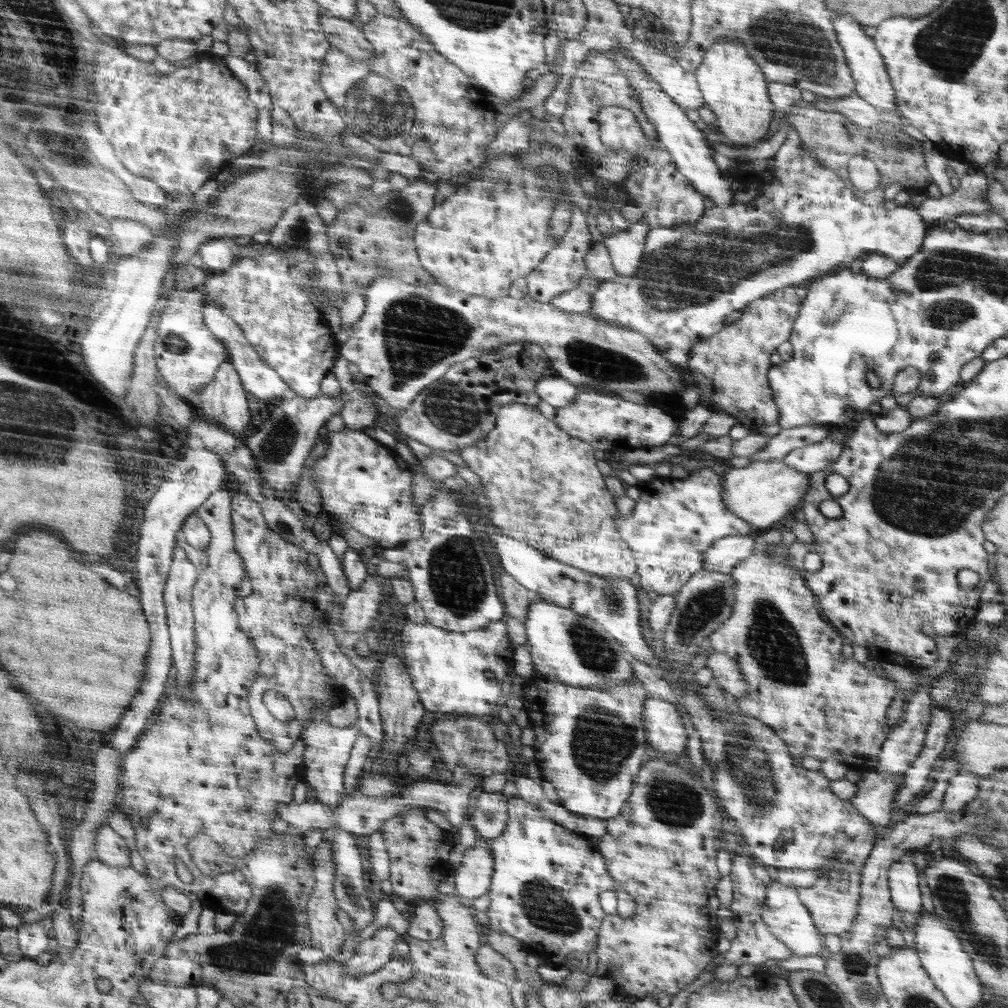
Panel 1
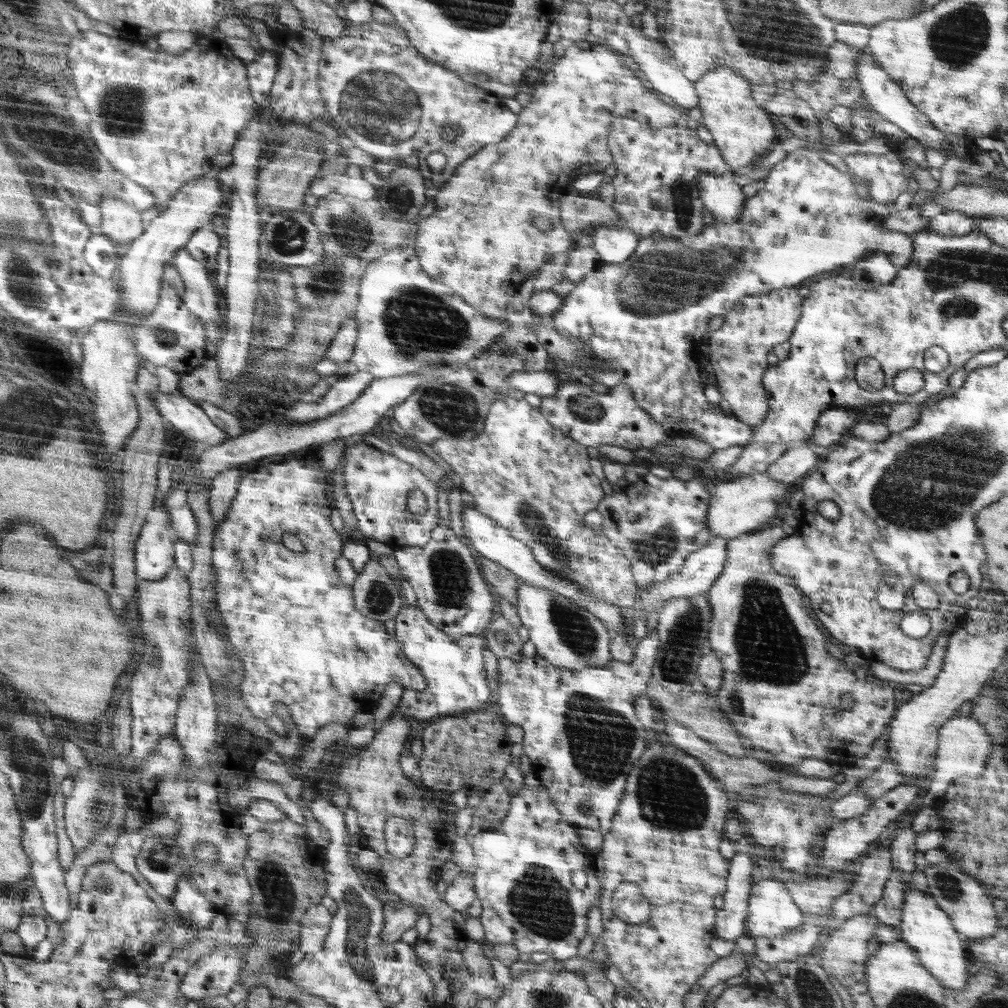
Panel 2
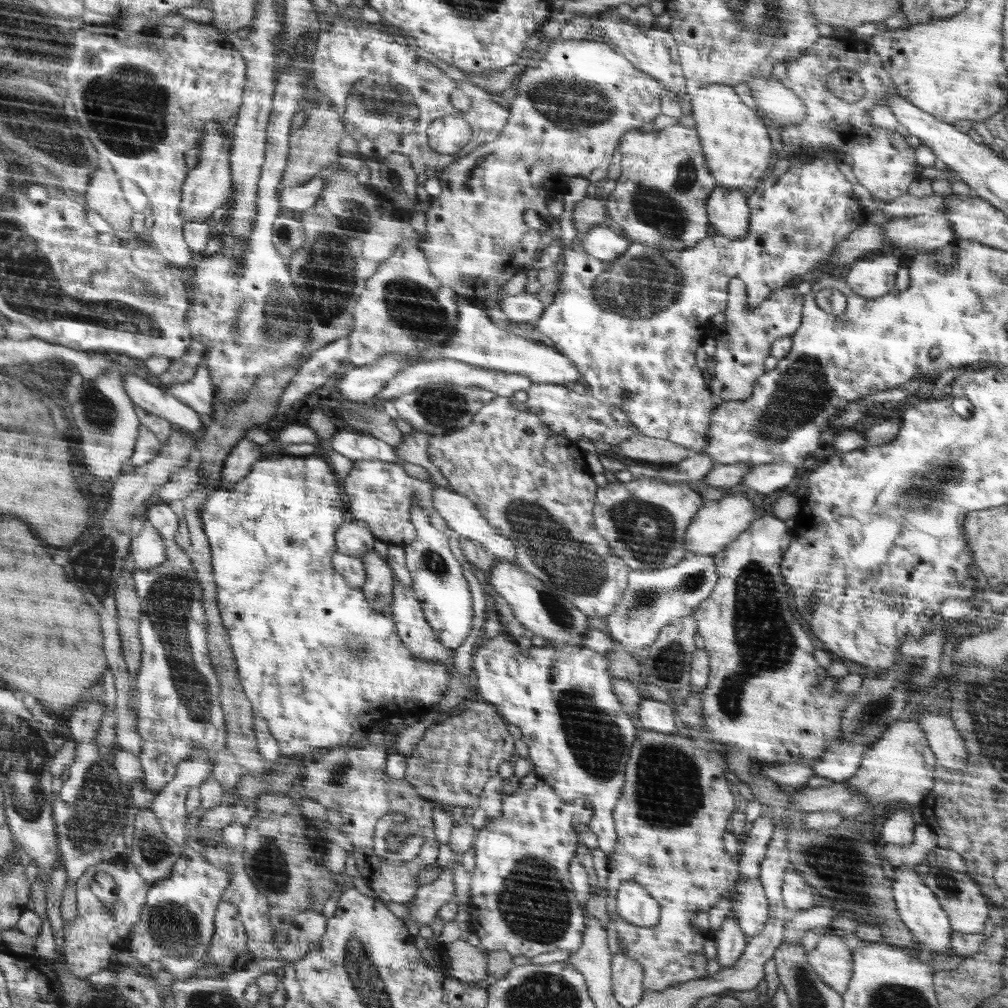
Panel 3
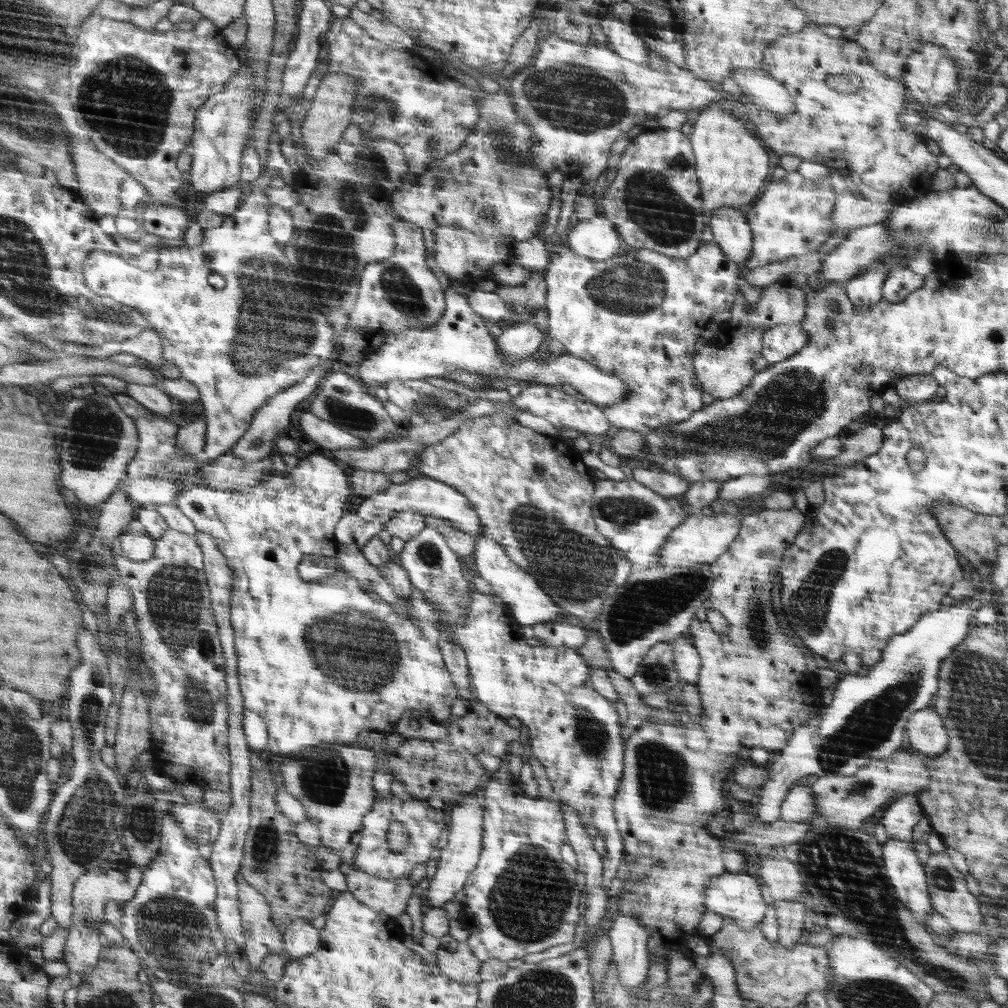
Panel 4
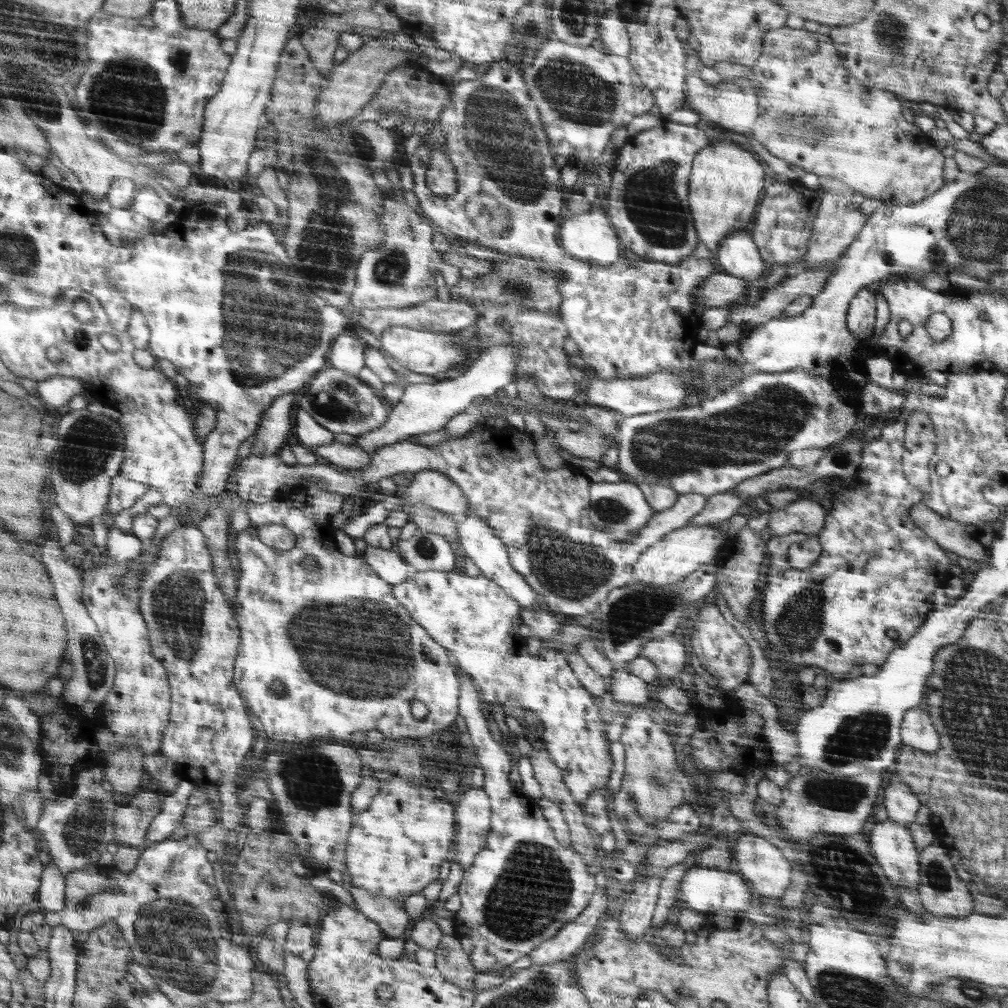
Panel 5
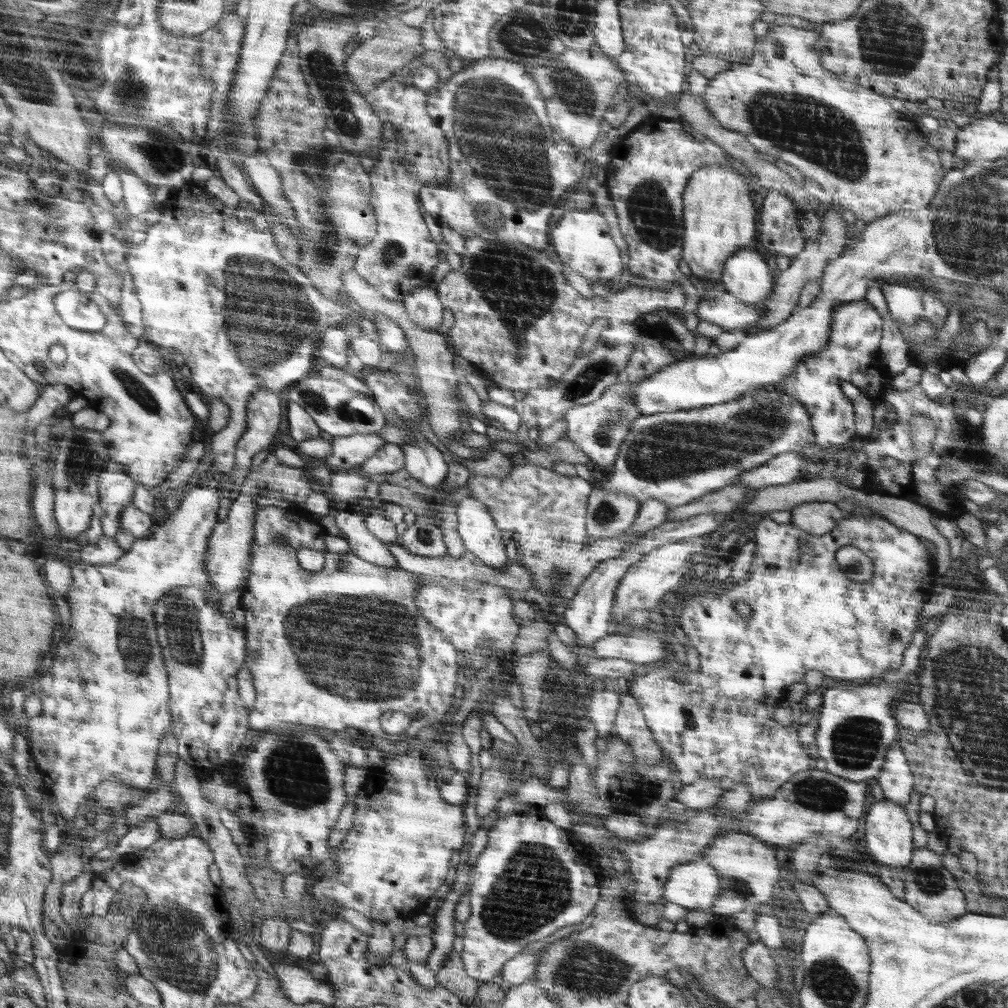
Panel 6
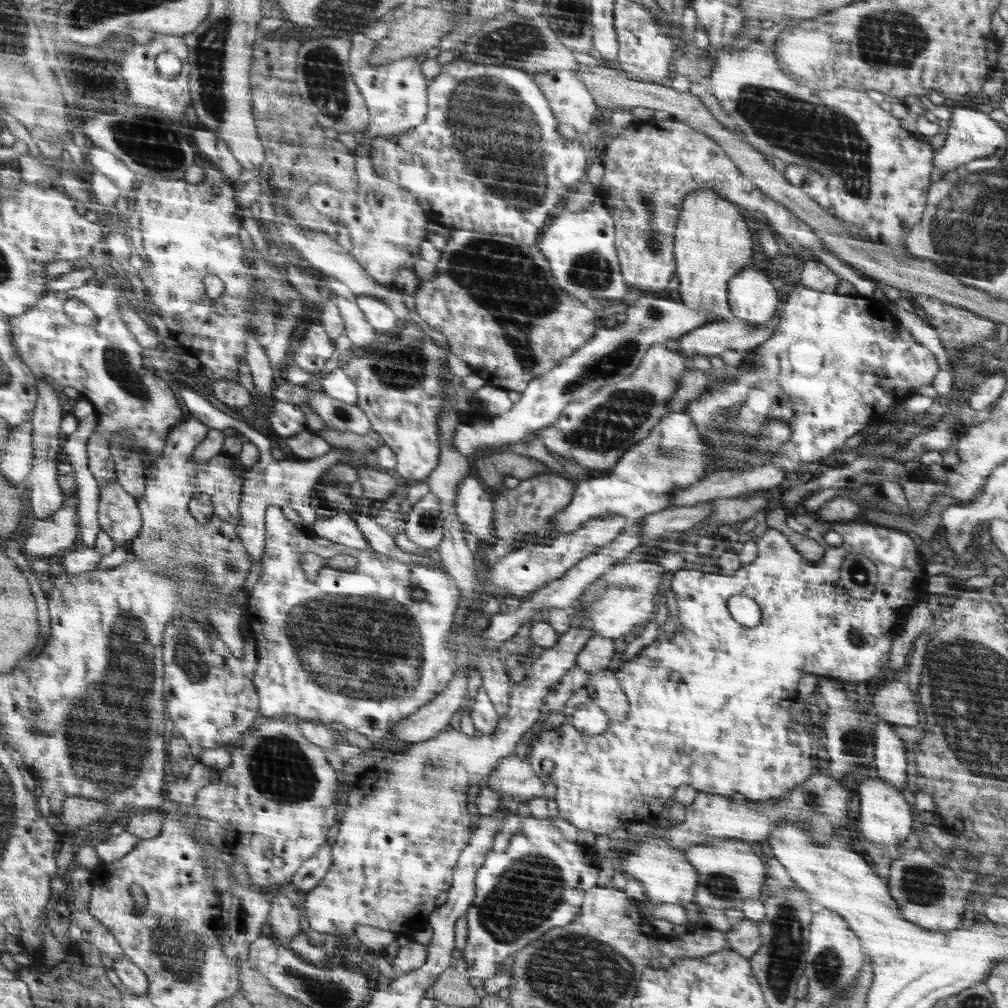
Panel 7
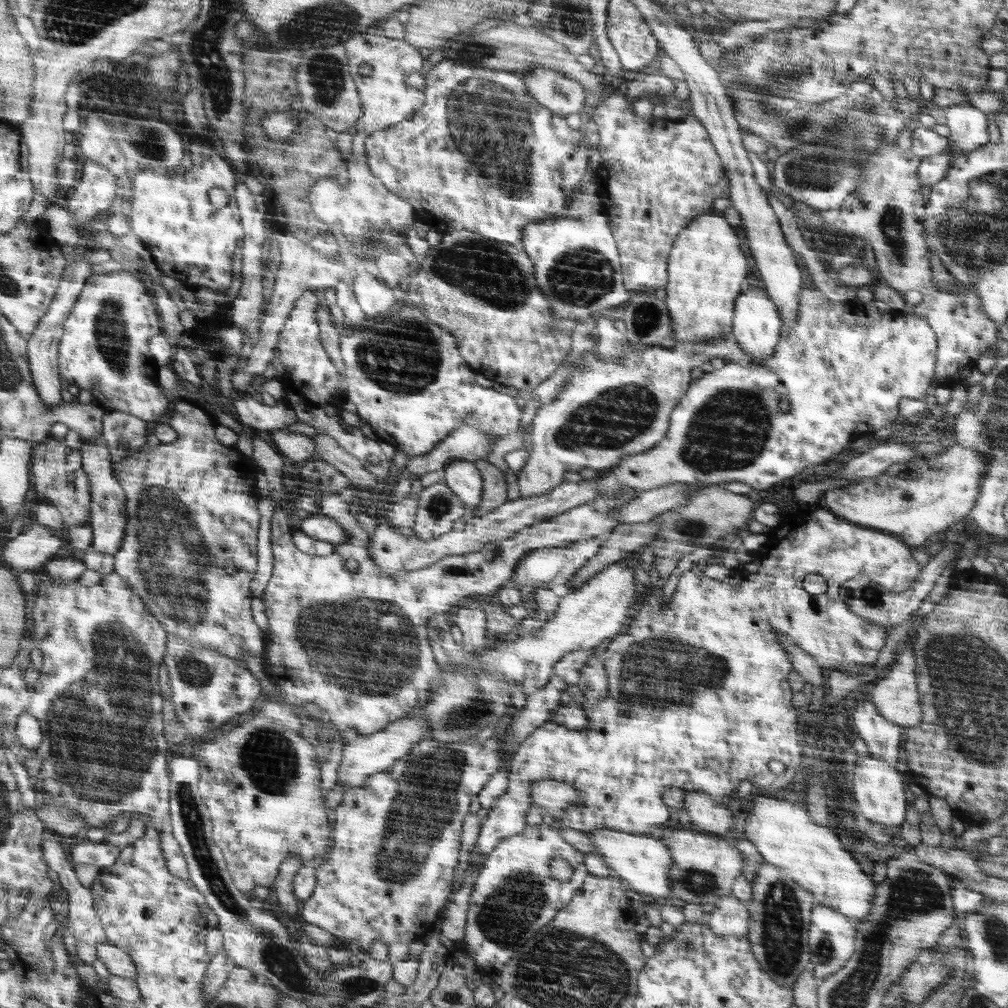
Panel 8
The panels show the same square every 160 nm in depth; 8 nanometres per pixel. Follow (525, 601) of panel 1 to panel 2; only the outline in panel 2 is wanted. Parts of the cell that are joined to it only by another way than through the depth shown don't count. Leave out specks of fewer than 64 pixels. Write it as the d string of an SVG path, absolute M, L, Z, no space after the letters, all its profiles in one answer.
M482 555L479 560L480 570L483 570L484 578L488 579L493 592L498 595L498 598L505 598L514 605L517 599L516 589L522 580L501 564L492 562Z

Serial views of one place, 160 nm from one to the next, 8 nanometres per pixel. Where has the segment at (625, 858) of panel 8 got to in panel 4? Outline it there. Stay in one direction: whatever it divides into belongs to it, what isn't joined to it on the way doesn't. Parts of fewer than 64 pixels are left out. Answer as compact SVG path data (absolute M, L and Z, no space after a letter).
M748 869L745 873L712 878L703 898L707 910L732 920L742 928L751 929L764 920L768 910L760 891L759 882Z

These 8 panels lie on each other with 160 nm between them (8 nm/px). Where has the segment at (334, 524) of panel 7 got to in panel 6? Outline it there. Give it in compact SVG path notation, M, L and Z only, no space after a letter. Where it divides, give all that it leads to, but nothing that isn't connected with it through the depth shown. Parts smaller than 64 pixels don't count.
M338 512L336 526L350 545L350 551L357 557L371 562L379 567L400 569L395 555L387 549L386 543L372 534L366 524L360 520L360 514L352 512Z

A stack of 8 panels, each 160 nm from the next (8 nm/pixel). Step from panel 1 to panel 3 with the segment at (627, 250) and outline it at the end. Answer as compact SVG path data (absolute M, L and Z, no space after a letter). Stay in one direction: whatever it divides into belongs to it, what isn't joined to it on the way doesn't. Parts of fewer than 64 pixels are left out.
M607 222L594 225L585 232L582 248L586 254L601 261L614 260L630 248L630 238L626 234L620 234L620 229Z

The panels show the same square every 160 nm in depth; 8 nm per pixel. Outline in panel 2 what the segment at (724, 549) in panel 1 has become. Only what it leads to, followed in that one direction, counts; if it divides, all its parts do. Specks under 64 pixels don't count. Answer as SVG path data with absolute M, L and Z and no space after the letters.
M725 538L712 539L702 549L692 553L687 558L686 564L679 570L678 573L672 574L667 581L656 583L655 585L648 586L647 589L642 589L640 593L640 606L642 606L642 614L644 618L648 618L652 608L657 608L659 611L664 606L664 600L671 598L688 598L689 596L696 596L703 592L709 592L710 587L722 572L726 555L727 555L727 542Z

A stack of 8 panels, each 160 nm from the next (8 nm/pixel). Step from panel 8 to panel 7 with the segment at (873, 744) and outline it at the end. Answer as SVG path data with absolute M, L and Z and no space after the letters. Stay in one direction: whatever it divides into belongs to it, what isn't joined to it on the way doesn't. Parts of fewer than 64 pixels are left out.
M874 717L874 767L886 782L902 790L907 783L907 751L902 739L894 733L894 726Z

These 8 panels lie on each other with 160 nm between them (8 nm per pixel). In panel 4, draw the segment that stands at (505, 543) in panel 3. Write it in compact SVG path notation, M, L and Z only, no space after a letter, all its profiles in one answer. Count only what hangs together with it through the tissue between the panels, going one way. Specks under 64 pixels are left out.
M426 476L409 479L405 483L392 484L380 494L362 498L360 507L353 514L346 514L340 518L339 524L336 525L335 540L342 544L354 545L361 549L372 537L376 537L388 520L392 512L401 512L406 510L422 513L424 516L432 515L436 518L446 519L452 522L454 526L462 532L470 533L474 538L483 534L483 523L479 518L478 512L471 500L461 491L456 490L448 483L436 480Z

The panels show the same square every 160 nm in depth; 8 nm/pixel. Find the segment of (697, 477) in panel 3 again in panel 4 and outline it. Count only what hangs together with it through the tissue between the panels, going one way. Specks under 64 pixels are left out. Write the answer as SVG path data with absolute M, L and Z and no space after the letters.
M640 468L633 471L634 480L651 487L656 494L670 499L685 494L692 482L688 478L682 478L681 474L672 474L655 468Z

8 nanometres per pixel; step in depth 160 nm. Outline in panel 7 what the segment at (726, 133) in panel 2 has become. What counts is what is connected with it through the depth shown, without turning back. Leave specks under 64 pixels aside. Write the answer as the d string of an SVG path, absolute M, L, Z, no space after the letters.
M712 188L693 190L682 205L673 253L674 262L678 264L682 304L711 310L722 320L731 317L729 283L748 264L752 254L752 232L746 226L738 204L722 198Z

